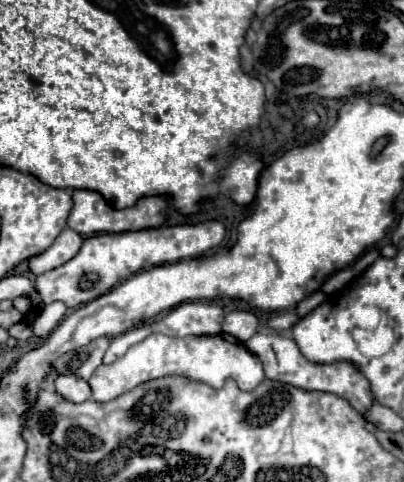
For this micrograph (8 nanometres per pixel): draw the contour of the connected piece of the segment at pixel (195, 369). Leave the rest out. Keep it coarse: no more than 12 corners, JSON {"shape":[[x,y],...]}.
{"shape":[[151,334],[89,378],[109,402],[173,374],[253,390],[261,360],[231,334]]}

